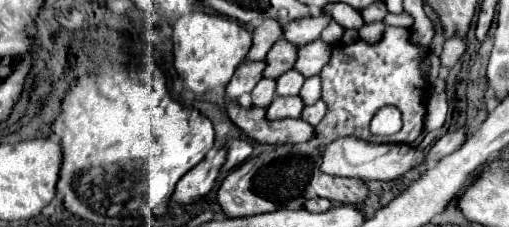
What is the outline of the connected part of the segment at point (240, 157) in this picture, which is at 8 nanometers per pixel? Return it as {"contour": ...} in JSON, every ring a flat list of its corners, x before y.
{"contour":[[231,140,231,142,225,144,225,148,227,148,227,160,225,160,225,164,223,164,223,170,225,170,225,172,229,172,231,168,243,164,243,160,245,160,245,158,251,154,251,150,253,150,247,140]]}

